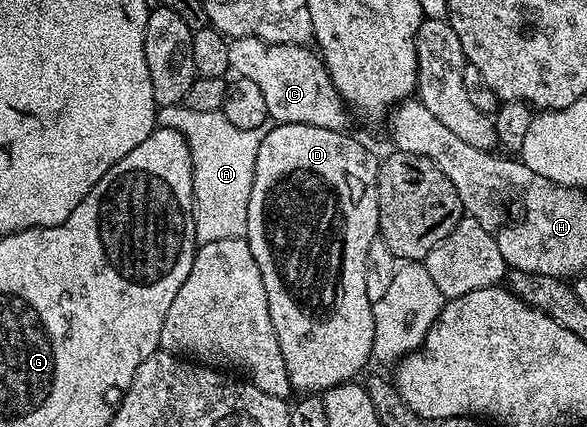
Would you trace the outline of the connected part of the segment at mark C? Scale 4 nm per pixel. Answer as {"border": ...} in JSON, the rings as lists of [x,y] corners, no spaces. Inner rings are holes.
{"border":[[[241,36],[229,43],[229,66],[237,77],[250,79],[262,90],[268,115],[276,124],[305,124],[335,132],[347,129],[349,109],[333,86],[323,60],[311,47],[267,44],[253,36]]]}

